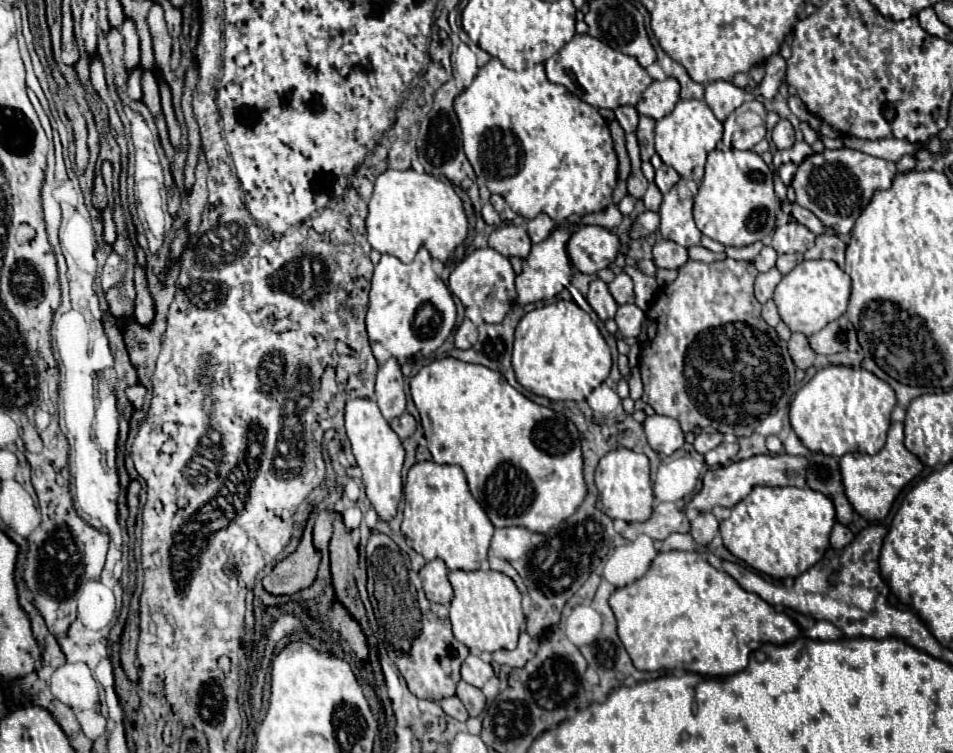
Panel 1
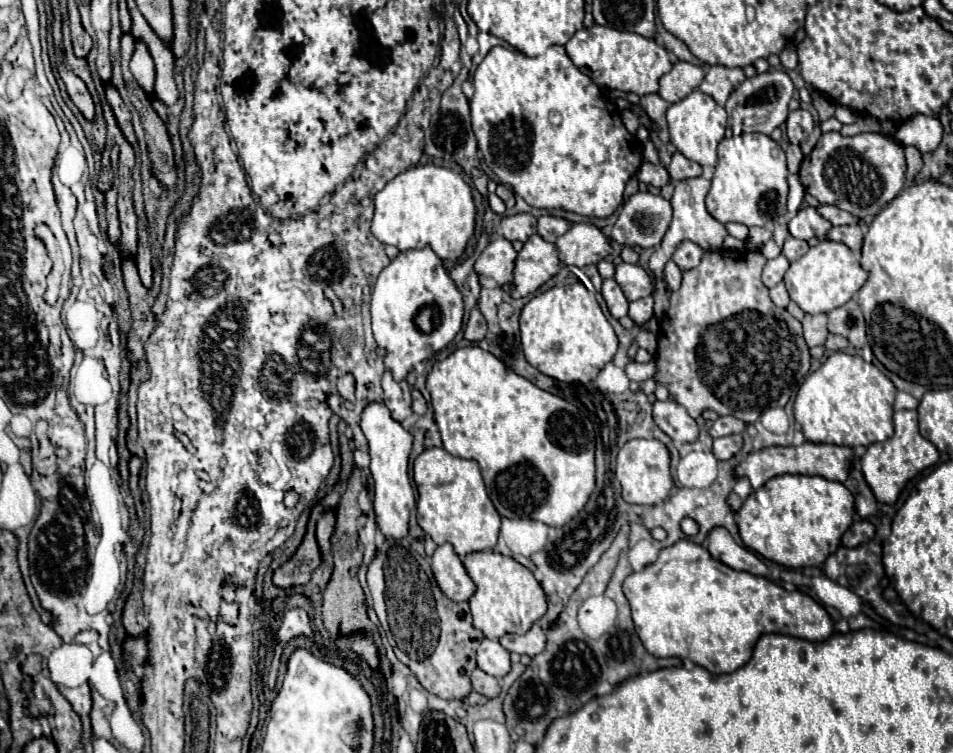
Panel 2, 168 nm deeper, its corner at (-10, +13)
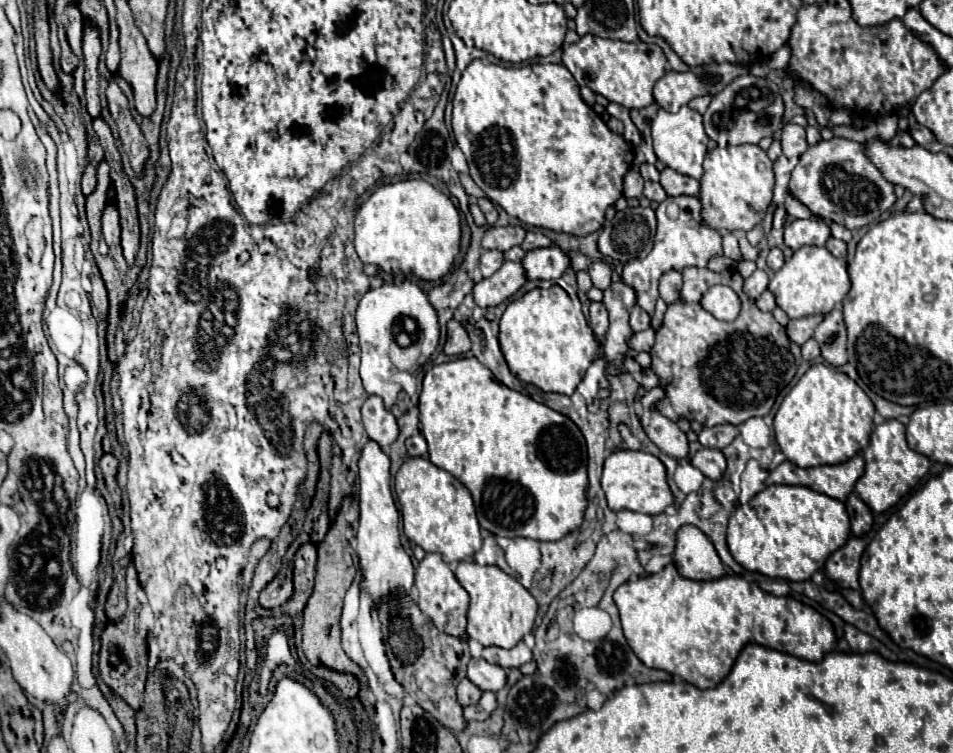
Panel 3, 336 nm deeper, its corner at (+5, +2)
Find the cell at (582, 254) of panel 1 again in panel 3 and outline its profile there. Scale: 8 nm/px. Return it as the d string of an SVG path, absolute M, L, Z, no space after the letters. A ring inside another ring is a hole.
M549 246L529 250L523 256L521 266L529 280L557 280L569 266L569 258L561 248Z

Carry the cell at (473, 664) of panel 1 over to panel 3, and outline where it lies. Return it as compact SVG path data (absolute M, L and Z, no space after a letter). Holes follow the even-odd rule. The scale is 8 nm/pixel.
M471 658L467 668L467 678L481 690L491 690L491 692L499 692L507 682L505 670L497 664L489 664L483 658Z

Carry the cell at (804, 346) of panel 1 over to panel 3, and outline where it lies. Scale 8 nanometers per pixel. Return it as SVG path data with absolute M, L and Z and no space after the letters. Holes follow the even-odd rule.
M807 316L807 318L799 318L799 320L789 320L787 336L801 346L813 336L813 332L821 320L823 320L823 316Z

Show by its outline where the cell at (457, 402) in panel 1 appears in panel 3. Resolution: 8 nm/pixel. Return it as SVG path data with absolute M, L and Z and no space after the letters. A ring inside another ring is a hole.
M459 358L459 360L451 360L451 362L445 362L445 364L439 364L439 366L433 366L431 370L427 370L427 374L423 378L423 390L419 394L419 420L421 420L421 434L425 436L425 440L429 444L429 460L437 468L453 474L471 492L475 508L477 508L477 520L479 520L481 528L485 528L487 532L491 532L495 536L503 536L503 538L523 536L523 538L533 538L533 540L541 542L541 540L561 540L563 536L573 532L573 528L581 526L585 504L587 504L587 494L585 494L587 492L587 446L585 446L585 438L583 438L581 430L573 424L571 418L497 382L493 378L491 370L485 368L477 358Z

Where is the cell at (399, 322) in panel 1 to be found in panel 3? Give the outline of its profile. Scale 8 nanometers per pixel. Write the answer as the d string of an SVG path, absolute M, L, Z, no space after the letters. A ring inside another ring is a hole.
M409 280L399 282L399 284L383 284L381 288L369 290L359 300L357 334L359 334L359 348L361 348L361 370L359 372L361 372L363 388L369 396L379 396L387 410L391 410L391 406L397 400L397 394L401 392L401 384L397 384L391 378L395 368L389 360L389 346L395 340L395 320L405 318L405 316L417 322L417 332L419 332L419 342L421 342L421 362L425 364L439 344L439 322L437 322L437 312L433 310L427 296L417 284Z

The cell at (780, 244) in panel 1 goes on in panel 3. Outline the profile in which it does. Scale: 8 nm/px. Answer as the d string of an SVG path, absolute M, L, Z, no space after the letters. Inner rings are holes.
M793 220L785 226L785 246L791 250L799 250L801 246L813 244L813 246L825 246L829 240L831 230L825 222L815 220Z

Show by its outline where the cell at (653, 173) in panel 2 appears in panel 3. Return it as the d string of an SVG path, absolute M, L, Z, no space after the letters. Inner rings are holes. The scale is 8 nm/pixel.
M645 182L645 198L649 198L649 200L655 200L655 202L661 202L661 200L665 200L667 198L667 194L665 194L665 190L663 190L663 186L659 184L659 182Z

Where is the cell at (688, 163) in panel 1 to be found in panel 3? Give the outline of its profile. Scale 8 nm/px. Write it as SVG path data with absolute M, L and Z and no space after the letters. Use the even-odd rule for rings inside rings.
M683 106L675 114L659 110L657 118L653 120L651 130L653 130L653 146L655 146L657 158L665 166L669 166L669 168L673 168L673 170L677 170L677 172L681 172L685 176L691 176L691 178L699 180L701 174L703 174L703 158L705 158L707 142L709 142L705 130L703 130L701 114L691 110L689 106Z

